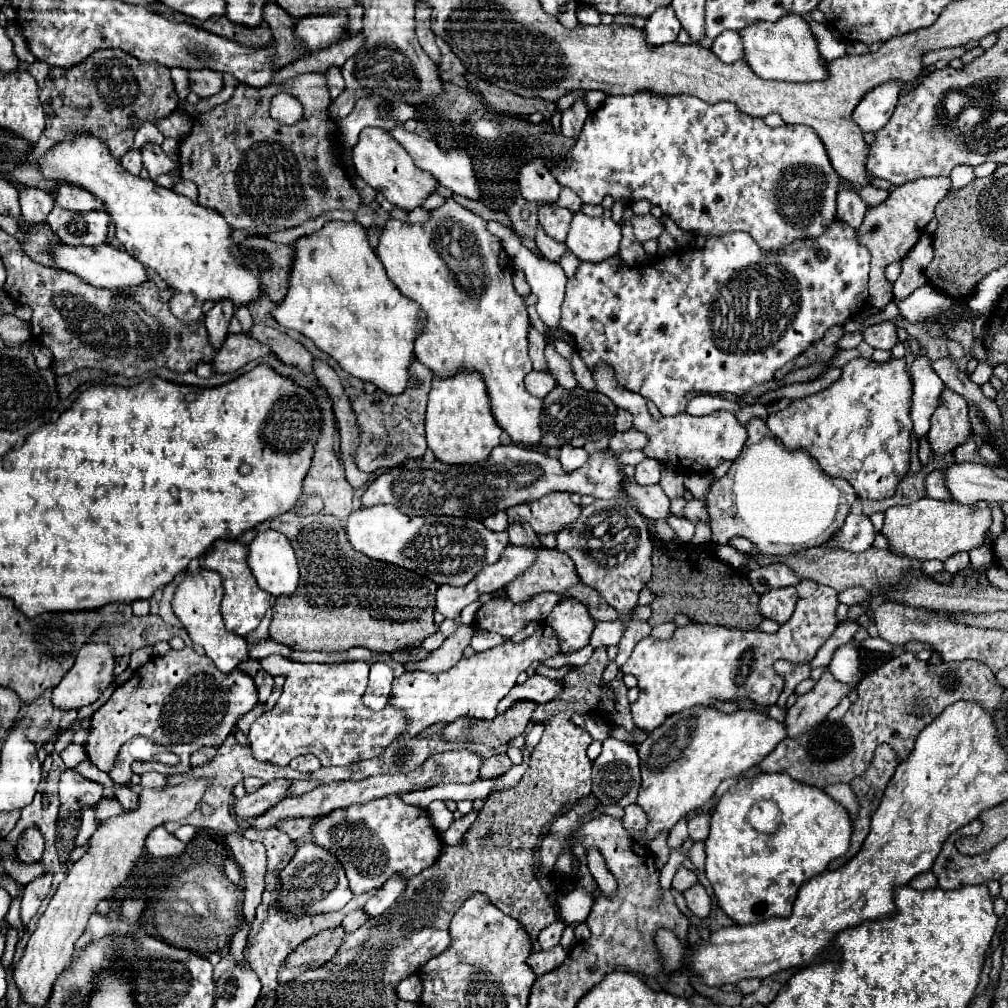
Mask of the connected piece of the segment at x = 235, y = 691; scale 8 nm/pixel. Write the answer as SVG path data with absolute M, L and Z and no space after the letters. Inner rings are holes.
M192 648L170 650L166 656L154 656L148 664L134 672L134 676L118 686L110 700L92 714L86 740L86 754L90 762L110 772L120 746L132 736L152 738L170 752L180 756L178 766L164 766L158 762L132 764L134 774L160 772L164 776L184 774L190 770L190 756L202 746L218 748L234 730L236 722L258 704L258 692L252 678L240 670L232 674L220 672L208 656L198 656Z

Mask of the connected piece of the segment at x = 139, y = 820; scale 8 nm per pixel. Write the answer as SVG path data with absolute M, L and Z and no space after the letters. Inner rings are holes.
M190 780L180 786L166 786L162 790L144 788L140 794L140 804L132 812L124 812L104 824L98 824L94 836L90 838L88 852L70 866L68 878L58 886L48 908L38 920L34 934L28 940L24 956L14 966L14 984L20 990L20 998L28 1006L44 1006L50 998L52 986L58 974L72 960L74 944L82 936L88 918L94 914L96 904L114 894L114 890L126 882L132 874L138 858L144 850L146 836L166 822L176 822L188 816L200 802L204 790L208 788L206 780Z

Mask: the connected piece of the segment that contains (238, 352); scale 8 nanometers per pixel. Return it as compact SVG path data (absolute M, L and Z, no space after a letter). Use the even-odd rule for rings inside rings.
M230 334L224 346L214 356L214 368L216 372L234 372L266 354L272 354L272 350L266 344L246 334Z

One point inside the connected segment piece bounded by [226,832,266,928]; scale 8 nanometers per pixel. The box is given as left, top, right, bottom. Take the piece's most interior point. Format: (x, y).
(251, 856)

